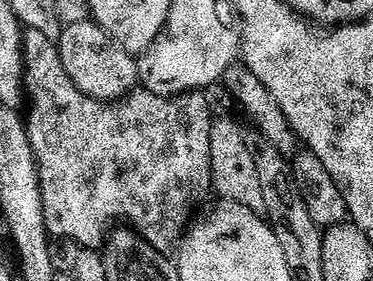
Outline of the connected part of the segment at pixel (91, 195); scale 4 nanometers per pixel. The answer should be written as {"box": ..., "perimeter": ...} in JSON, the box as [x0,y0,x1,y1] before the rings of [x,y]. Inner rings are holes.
{"box":[21,29,215,256],"perimeter":[[[31,29],[21,36],[21,60],[27,98],[29,94],[27,135],[37,162],[48,233],[77,246],[100,247],[114,225],[112,222],[122,218],[122,223],[132,227],[158,255],[165,256],[169,249],[170,253],[184,235],[186,223],[194,217],[193,209],[213,190],[210,138],[215,115],[209,111],[206,95],[194,92],[168,98],[137,88],[115,102],[88,98],[71,84],[56,45],[43,32]]]}

